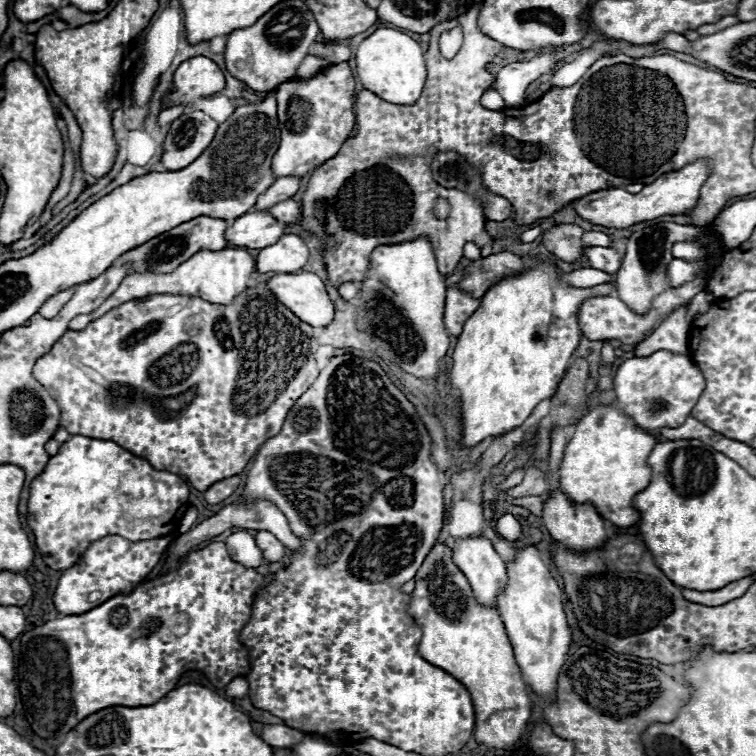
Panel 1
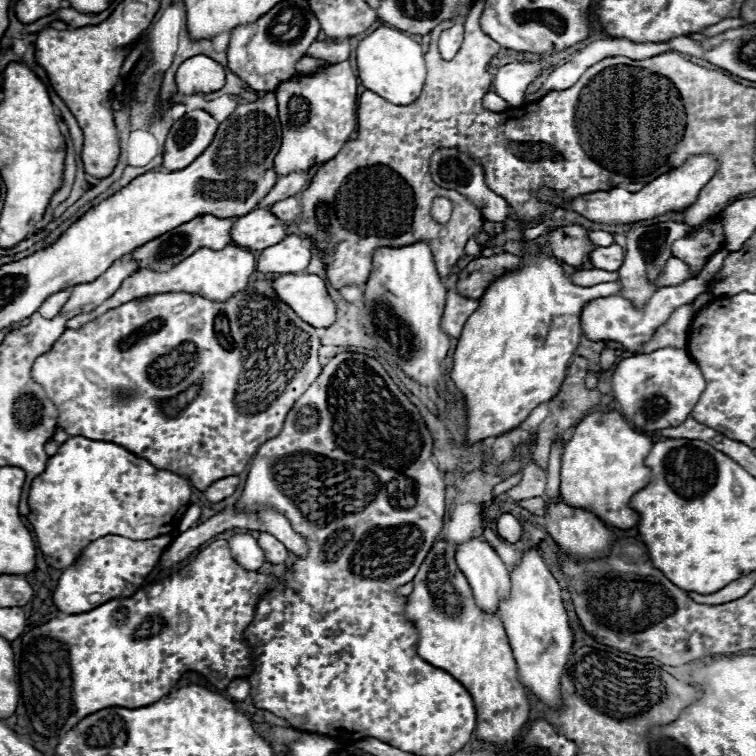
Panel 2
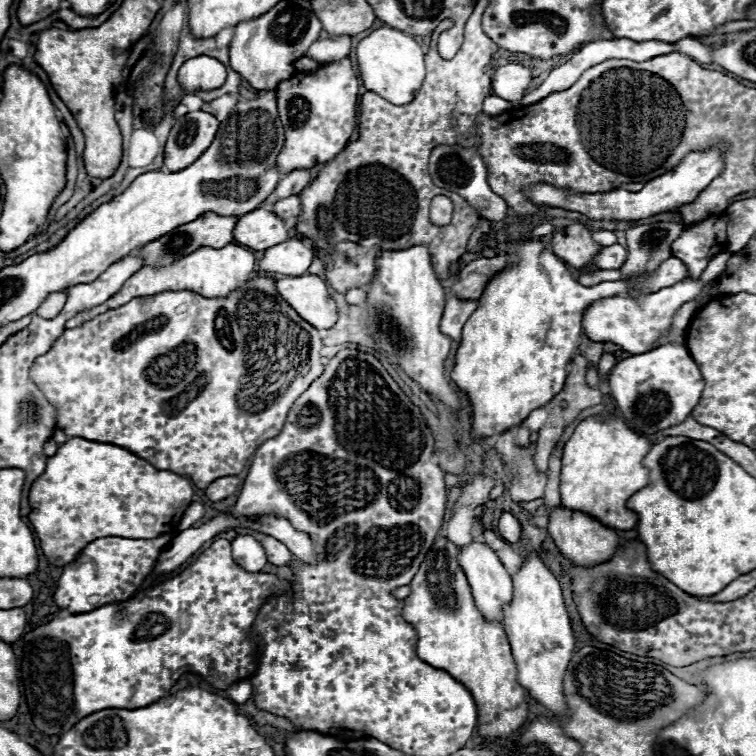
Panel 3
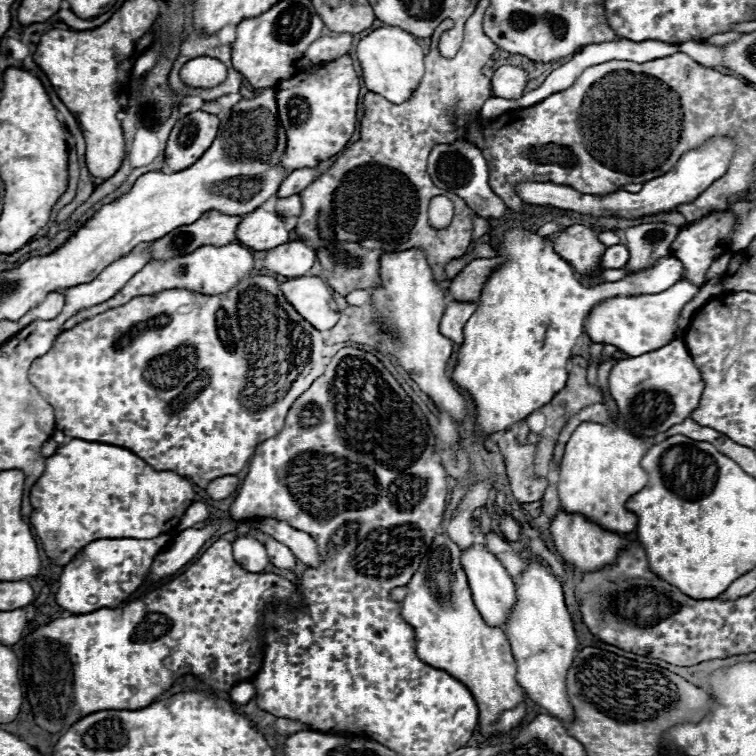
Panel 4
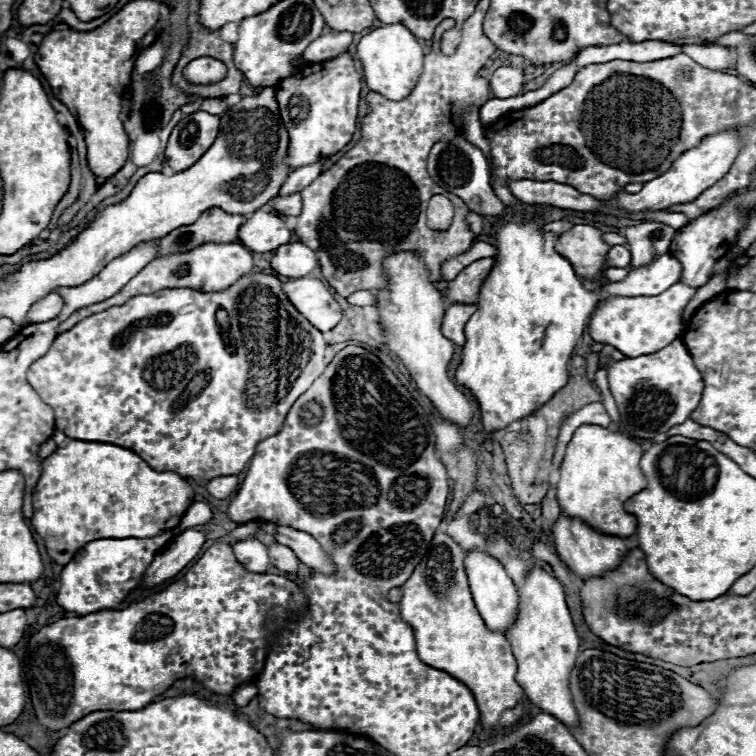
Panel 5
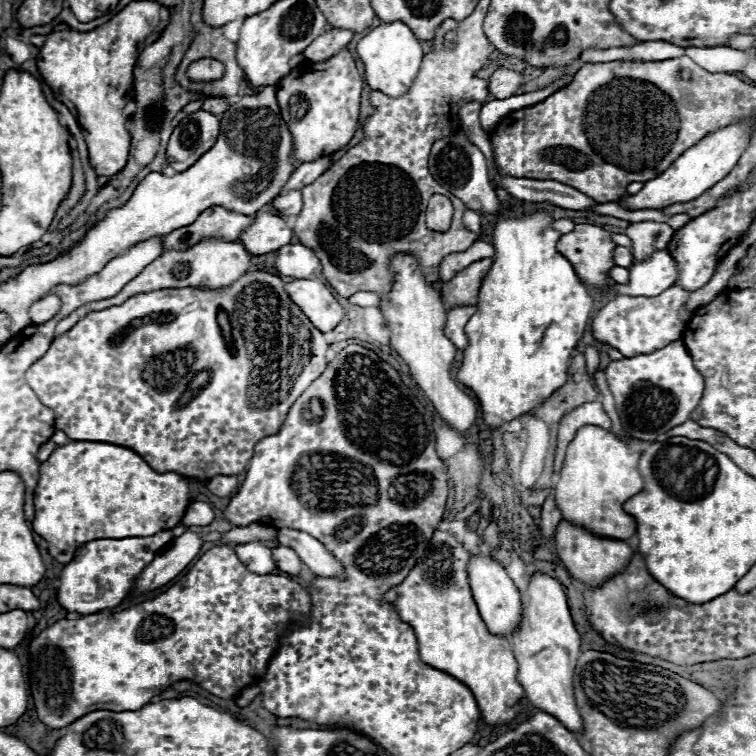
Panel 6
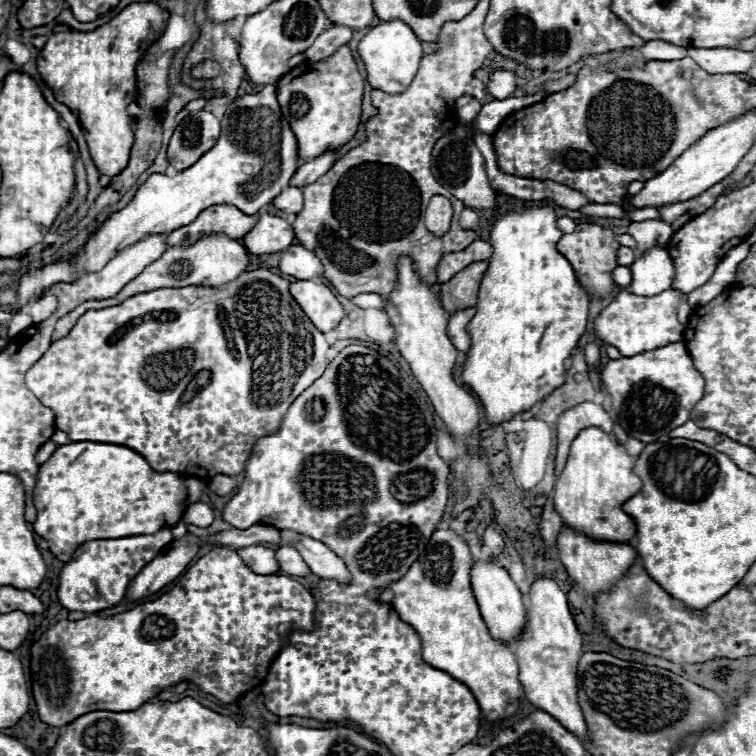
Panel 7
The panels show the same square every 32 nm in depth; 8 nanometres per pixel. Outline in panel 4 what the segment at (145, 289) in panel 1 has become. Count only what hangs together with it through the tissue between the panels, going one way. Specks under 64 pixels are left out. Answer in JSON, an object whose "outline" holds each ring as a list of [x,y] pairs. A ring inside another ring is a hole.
{"outline":[[[232,242],[232,244],[226,244],[226,246],[200,246],[196,248],[194,252],[190,254],[184,254],[184,256],[176,256],[172,258],[170,262],[152,262],[152,264],[146,264],[138,274],[134,274],[126,286],[116,294],[112,296],[110,300],[98,304],[98,306],[92,306],[88,310],[82,310],[78,314],[74,314],[70,320],[64,322],[62,330],[68,330],[68,328],[74,328],[76,324],[100,314],[100,312],[106,312],[108,308],[116,308],[120,304],[126,304],[128,300],[132,300],[132,296],[148,296],[148,292],[162,292],[164,288],[192,288],[194,292],[200,292],[204,296],[216,296],[216,294],[224,294],[228,290],[232,290],[240,280],[248,278],[250,272],[254,268],[254,256],[248,248]]]}

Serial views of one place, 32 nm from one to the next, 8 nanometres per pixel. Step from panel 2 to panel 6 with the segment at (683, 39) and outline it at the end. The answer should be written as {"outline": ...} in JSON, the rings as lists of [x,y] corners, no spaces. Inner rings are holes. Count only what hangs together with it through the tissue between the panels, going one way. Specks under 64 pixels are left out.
{"outline":[[[686,46],[686,54],[708,72],[740,72],[746,56],[728,46]]]}

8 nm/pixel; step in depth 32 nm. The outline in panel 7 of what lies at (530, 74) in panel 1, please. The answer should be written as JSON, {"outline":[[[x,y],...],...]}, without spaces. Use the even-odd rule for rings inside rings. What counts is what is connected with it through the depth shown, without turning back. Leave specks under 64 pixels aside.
{"outline":[[[496,70],[488,84],[486,84],[486,90],[488,94],[492,94],[496,100],[502,100],[502,98],[508,98],[516,88],[518,88],[518,76],[516,72],[512,70]]]}

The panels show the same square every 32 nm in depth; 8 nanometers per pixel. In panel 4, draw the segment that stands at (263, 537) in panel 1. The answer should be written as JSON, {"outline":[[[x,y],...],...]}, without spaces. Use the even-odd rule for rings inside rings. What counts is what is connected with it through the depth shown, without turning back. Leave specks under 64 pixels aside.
{"outline":[[[268,538],[268,540],[264,542],[264,546],[266,546],[268,558],[270,558],[270,562],[272,562],[274,566],[278,566],[278,568],[288,568],[288,570],[294,568],[296,558],[294,558],[294,554],[292,554],[284,544],[280,544],[280,542],[274,540],[274,538]]]}

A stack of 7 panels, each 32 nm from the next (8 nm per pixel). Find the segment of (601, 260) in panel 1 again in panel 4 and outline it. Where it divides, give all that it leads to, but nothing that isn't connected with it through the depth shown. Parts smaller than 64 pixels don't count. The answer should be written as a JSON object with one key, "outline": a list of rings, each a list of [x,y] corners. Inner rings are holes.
{"outline":[[[622,244],[610,246],[600,258],[600,268],[624,268],[628,262],[628,248]]]}

